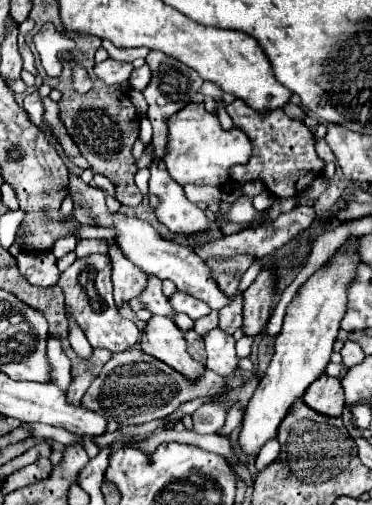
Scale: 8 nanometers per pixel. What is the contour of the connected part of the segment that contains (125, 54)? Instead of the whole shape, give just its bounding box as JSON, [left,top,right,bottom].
[102,41,146,63]

